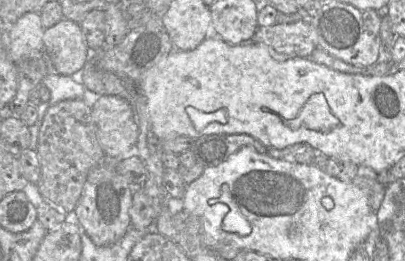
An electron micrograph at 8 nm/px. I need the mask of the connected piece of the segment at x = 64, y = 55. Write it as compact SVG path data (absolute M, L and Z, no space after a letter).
M63 18L44 31L43 42L50 66L58 74L73 76L88 60L89 48L79 23Z

